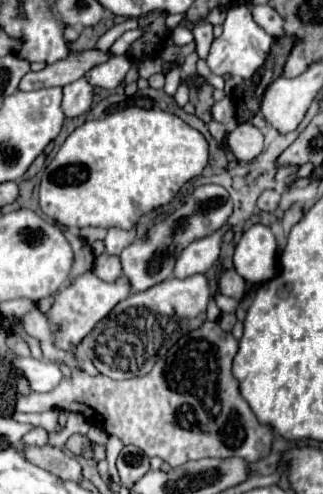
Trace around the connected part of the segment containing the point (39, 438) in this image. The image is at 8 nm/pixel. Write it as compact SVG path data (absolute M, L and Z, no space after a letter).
M35 427L31 429L27 435L23 435L23 443L29 443L29 445L45 445L47 443L47 431L43 427Z

